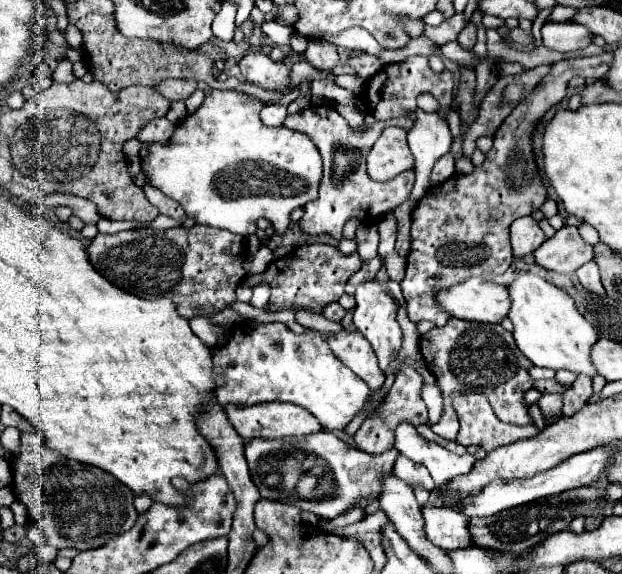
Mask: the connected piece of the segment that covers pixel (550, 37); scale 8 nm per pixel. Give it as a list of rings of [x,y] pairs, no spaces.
[[[564,21],[564,23],[546,23],[542,27],[542,43],[548,49],[556,51],[576,51],[584,49],[592,43],[592,31],[588,31],[584,25],[576,21]]]

